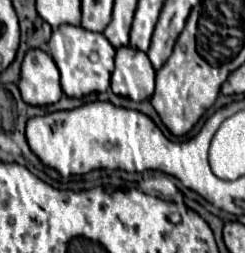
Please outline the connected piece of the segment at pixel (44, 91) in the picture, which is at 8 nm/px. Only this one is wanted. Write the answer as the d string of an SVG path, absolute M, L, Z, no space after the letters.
M29 49L21 65L19 91L27 105L43 107L57 103L63 95L59 85L59 69L43 49Z

